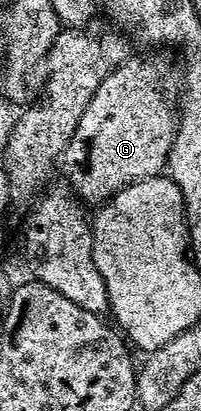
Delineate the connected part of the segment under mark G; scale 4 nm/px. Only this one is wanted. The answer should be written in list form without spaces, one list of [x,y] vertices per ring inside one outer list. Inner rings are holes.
[[[154,49],[145,53],[148,54],[127,56],[100,83],[62,153],[60,167],[68,171],[67,182],[78,199],[85,204],[105,204],[124,186],[159,176],[165,170],[168,151],[181,125],[180,109],[174,97],[176,75],[169,50]]]

